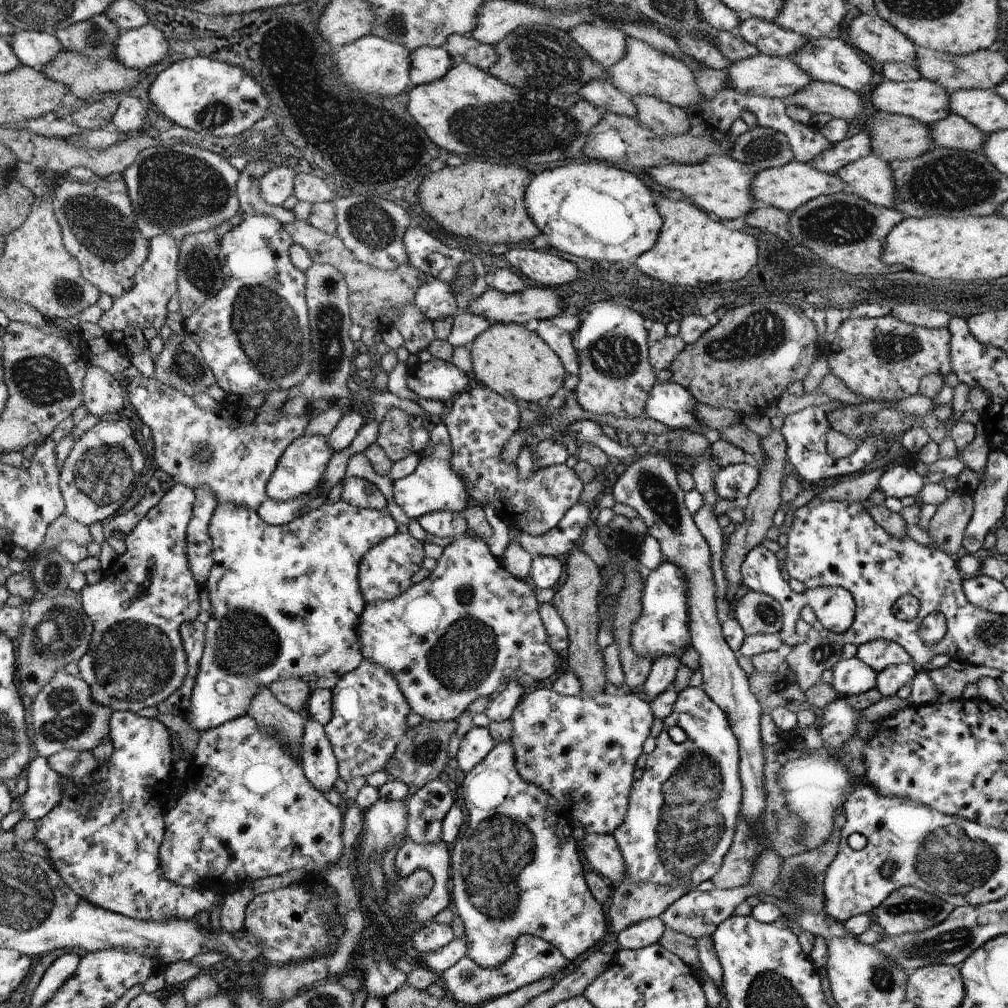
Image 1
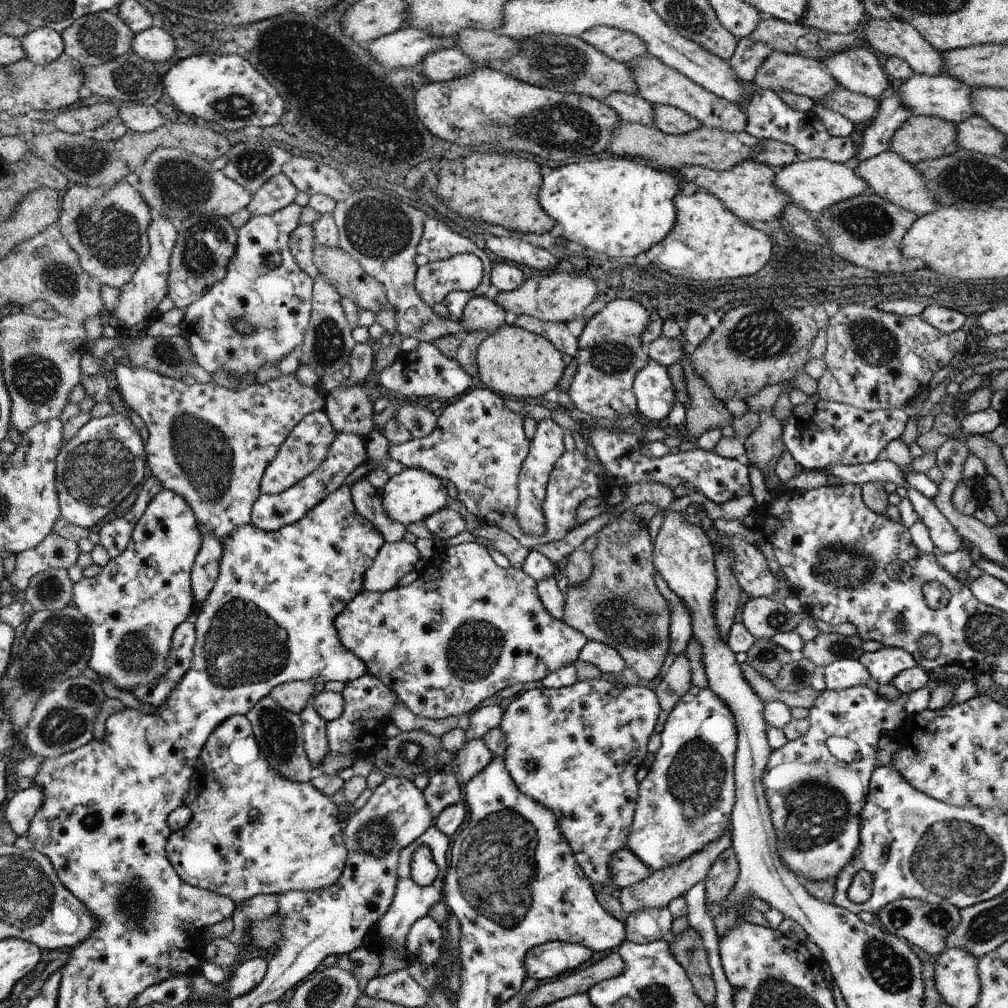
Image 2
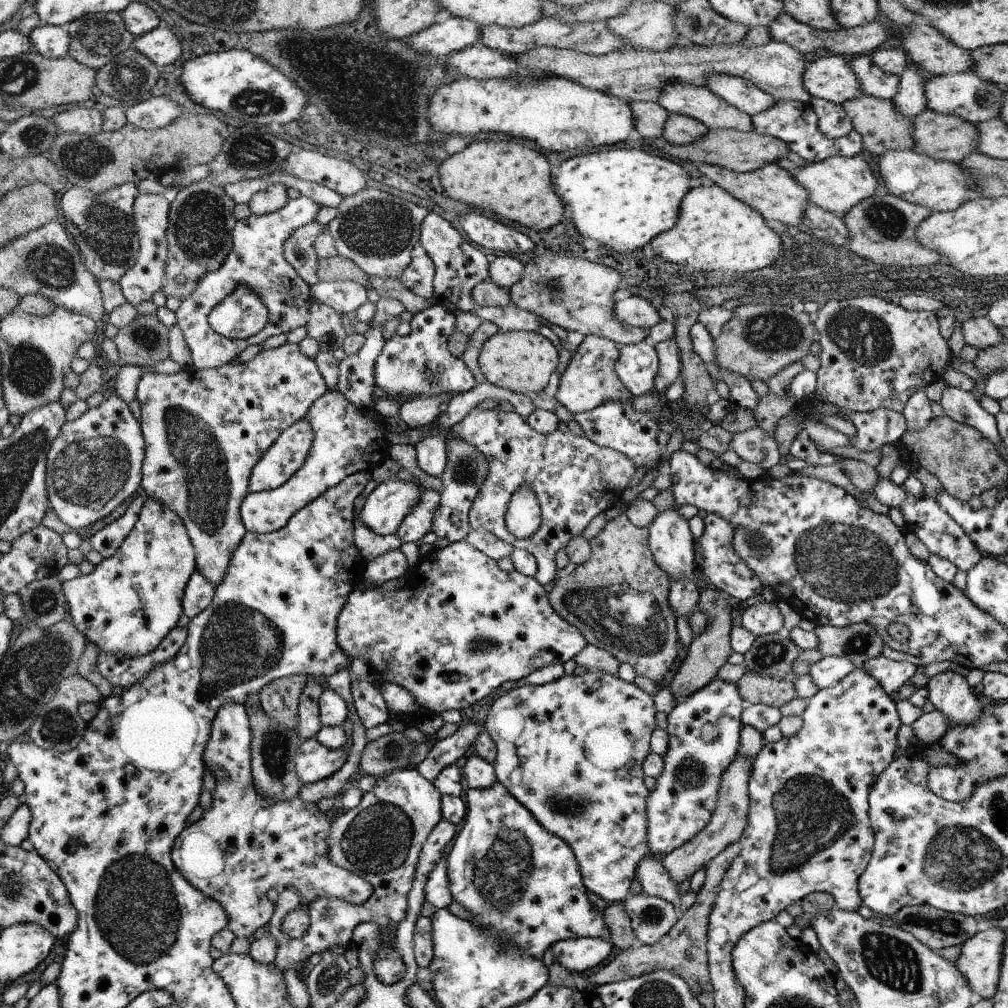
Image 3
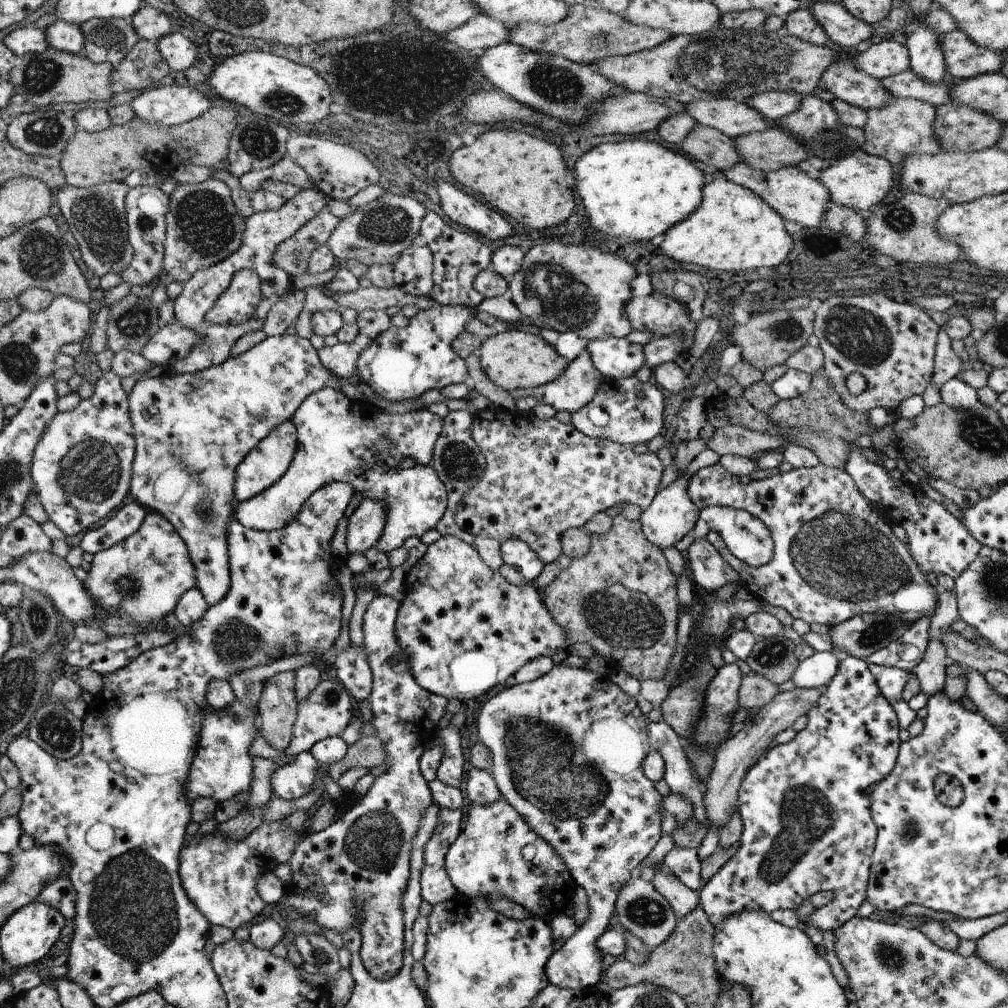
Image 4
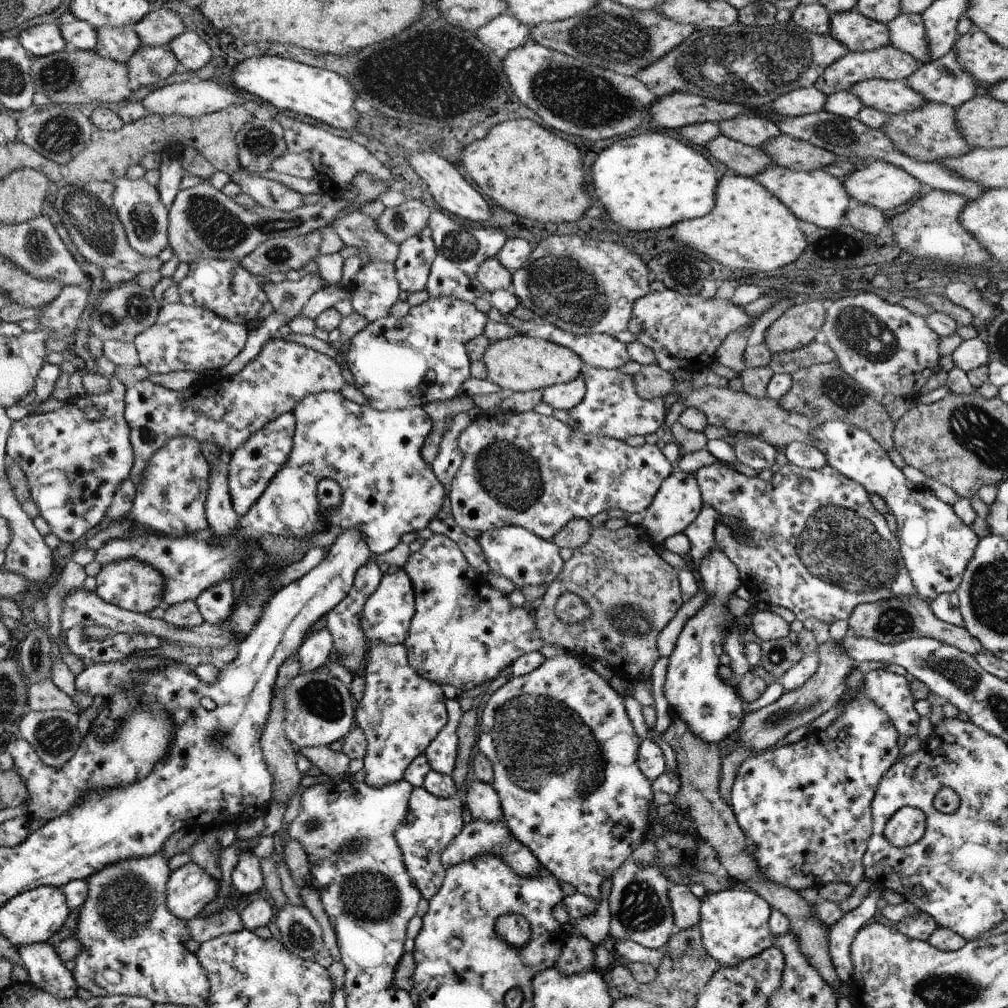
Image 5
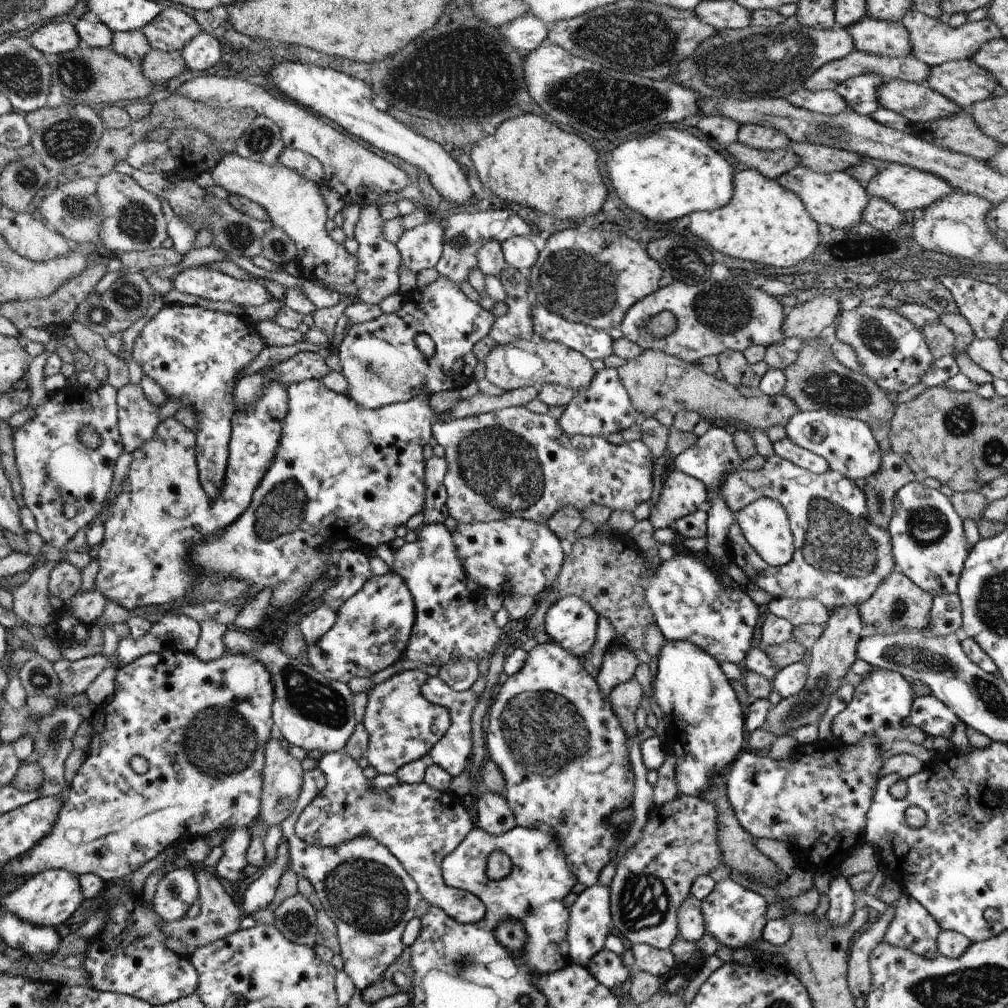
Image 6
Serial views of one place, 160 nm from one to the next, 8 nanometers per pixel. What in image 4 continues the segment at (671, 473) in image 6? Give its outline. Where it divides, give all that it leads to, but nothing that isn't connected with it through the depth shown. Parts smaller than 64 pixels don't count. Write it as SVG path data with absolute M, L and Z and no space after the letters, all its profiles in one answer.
M684 474L668 488L656 493L650 506L640 515L639 521L644 536L658 548L669 549L678 544L686 534L691 534L699 517L699 508L690 500L687 484L691 476Z

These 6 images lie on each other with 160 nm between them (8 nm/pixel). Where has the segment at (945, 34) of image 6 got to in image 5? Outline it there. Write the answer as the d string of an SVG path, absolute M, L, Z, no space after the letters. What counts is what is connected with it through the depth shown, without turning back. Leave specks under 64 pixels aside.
M901 13L885 24L889 44L911 54L920 64L930 62L925 28L918 13Z

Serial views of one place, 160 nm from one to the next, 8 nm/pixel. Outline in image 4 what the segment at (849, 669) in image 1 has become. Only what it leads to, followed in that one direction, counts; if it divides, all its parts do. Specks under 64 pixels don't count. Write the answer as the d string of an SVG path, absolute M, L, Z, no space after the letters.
M832 651L815 652L811 657L799 661L792 682L803 689L823 690L836 676L840 663L840 658Z

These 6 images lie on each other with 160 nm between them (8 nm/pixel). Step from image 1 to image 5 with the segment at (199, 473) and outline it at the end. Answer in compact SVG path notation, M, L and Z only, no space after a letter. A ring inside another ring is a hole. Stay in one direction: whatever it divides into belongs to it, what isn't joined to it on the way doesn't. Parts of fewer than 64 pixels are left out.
M273 338L266 342L266 346L260 350L259 356L254 361L248 362L240 373L225 377L221 374L213 377L199 376L196 383L186 390L168 390L160 384L142 380L132 387L127 388L126 393L126 420L130 424L131 444L134 448L134 468L130 478L135 486L144 481L144 474L155 457L156 450L161 450L172 438L190 436L196 438L198 443L212 442L221 450L228 450L230 454L239 449L252 434L259 433L268 422L275 421L282 414L292 412L308 394L317 394L323 391L340 393L347 383L342 376L341 366L334 358L316 352L302 344L288 342L284 338ZM224 580L211 589L204 590L195 601L203 622L210 625L220 625L228 622L234 612L234 588L231 580Z

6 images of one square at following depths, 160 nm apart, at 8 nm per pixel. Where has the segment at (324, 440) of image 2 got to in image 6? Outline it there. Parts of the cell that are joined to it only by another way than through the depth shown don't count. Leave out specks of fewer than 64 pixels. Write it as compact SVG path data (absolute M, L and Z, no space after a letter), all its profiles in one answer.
M276 378L272 382L268 382L267 389L264 390L262 396L260 396L259 402L254 402L250 406L242 406L240 410L235 410L234 417L231 419L231 443L230 443L230 461L227 463L227 475L224 478L223 490L220 490L220 494L216 494L216 498L211 498L203 488L202 480L199 479L198 468L198 456L196 450L198 449L198 440L195 439L195 432L189 430L176 420L176 418L168 418L158 427L155 431L155 437L151 439L147 444L140 446L140 449L132 452L132 462L130 462L130 470L128 470L128 478L124 480L122 492L116 496L116 500L112 502L110 506L110 518L106 518L104 522L105 534L104 540L101 543L100 550L98 550L98 563L100 563L100 571L96 578L96 587L105 598L116 602L128 611L144 607L144 606L159 606L169 604L172 606L174 602L184 601L184 598L192 600L192 604L206 604L206 602L226 602L233 608L239 608L242 604L244 597L248 593L252 584L248 584L246 579L242 578L208 578L204 574L204 568L196 563L195 550L202 546L208 538L216 538L216 534L223 533L224 530L230 529L240 517L251 507L251 503L254 501L255 491L258 489L260 482L264 479L264 474L267 474L268 466L272 466L272 460L274 460L274 454L276 450L279 450L280 438L283 437L283 423L284 418L288 415L288 406L290 405L290 396L287 395L287 384L282 379Z

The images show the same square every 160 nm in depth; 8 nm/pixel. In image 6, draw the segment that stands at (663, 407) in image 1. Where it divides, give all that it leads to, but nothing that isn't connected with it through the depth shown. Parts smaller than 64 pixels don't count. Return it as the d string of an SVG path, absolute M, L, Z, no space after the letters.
M535 300L530 314L533 333L537 337L560 342L568 346L568 349L584 354L590 361L603 361L607 356L614 355L612 350L614 340L606 330L596 329L580 322L570 322Z

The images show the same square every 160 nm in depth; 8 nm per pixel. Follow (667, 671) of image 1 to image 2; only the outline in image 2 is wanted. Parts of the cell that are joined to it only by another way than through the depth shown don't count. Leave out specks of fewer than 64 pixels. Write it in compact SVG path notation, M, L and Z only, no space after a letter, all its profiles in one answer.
M659 572L654 573L654 583L662 596L670 604L670 642L664 668L670 666L677 656L680 656L688 648L688 642L692 640L691 618L684 603L670 590L666 580Z

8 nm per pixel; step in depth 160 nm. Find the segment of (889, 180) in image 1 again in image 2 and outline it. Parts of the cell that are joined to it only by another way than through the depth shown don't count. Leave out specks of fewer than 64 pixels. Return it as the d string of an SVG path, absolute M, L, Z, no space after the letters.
M884 151L874 158L862 161L854 165L854 172L867 184L868 192L876 193L888 202L916 213L917 217L934 212L940 207L927 190L925 180L915 166L895 152Z

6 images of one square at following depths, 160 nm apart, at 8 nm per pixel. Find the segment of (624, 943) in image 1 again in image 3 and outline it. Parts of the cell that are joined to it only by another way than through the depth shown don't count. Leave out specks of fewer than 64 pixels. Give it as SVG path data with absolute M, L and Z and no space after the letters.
M644 892L626 899L625 911L638 944L658 942L678 922L674 907L675 904Z

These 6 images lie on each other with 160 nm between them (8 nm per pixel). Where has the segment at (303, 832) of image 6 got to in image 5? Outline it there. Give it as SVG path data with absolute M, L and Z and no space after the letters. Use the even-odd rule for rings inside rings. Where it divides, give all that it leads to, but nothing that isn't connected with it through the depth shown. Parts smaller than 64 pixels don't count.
M317 746L297 749L297 752L306 756L314 766L318 766L322 774L329 775L331 782L346 780L351 758L348 758L344 751L334 751L328 746ZM423 786L415 787L409 802L407 819L396 829L395 837L403 852L409 875L419 885L426 900L430 900L443 885L446 869L441 863L443 850L464 828L464 808L466 805L454 795L448 799L438 798Z

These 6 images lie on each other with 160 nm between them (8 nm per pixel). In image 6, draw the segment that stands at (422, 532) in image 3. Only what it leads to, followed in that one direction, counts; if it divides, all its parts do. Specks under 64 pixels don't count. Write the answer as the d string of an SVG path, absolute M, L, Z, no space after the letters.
M310 378L308 381L296 382L296 385L287 386L287 395L290 396L290 405L288 406L287 418L284 418L283 437L280 438L279 450L274 454L272 466L268 466L267 474L264 474L263 481L260 482L258 489L255 491L254 501L251 507L240 517L230 529L224 530L223 533L216 534L216 538L208 538L202 546L195 550L195 560L204 568L204 574L208 578L242 578L248 583L257 585L262 590L265 588L272 589L272 598L270 605L276 610L292 606L300 602L308 590L324 574L328 574L332 564L336 562L335 555L330 547L333 543L340 540L347 540L356 543L368 550L375 550L380 544L389 544L396 537L396 528L406 525L408 520L422 512L424 508L424 492L426 492L426 482L424 482L424 456L422 448L428 444L432 438L432 424L440 419L440 416L434 416L430 408L430 394L420 392L415 398L410 398L408 402L398 402L395 405L387 405L380 409L368 409L350 399L347 395L337 394L330 388L326 387L319 379Z

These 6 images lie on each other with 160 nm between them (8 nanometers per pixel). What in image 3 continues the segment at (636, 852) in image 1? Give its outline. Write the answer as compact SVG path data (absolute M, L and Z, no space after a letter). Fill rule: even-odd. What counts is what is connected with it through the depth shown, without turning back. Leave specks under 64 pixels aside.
M720 680L710 681L704 688L690 696L679 700L678 704L667 714L669 743L667 751L661 756L663 769L657 776L655 788L647 796L647 845L648 854L667 855L680 848L685 842L691 841L709 822L717 805L721 776L729 764L737 757L741 728L741 712L746 707L738 687L734 683ZM714 724L718 728L716 740L705 742L702 739L702 726Z

